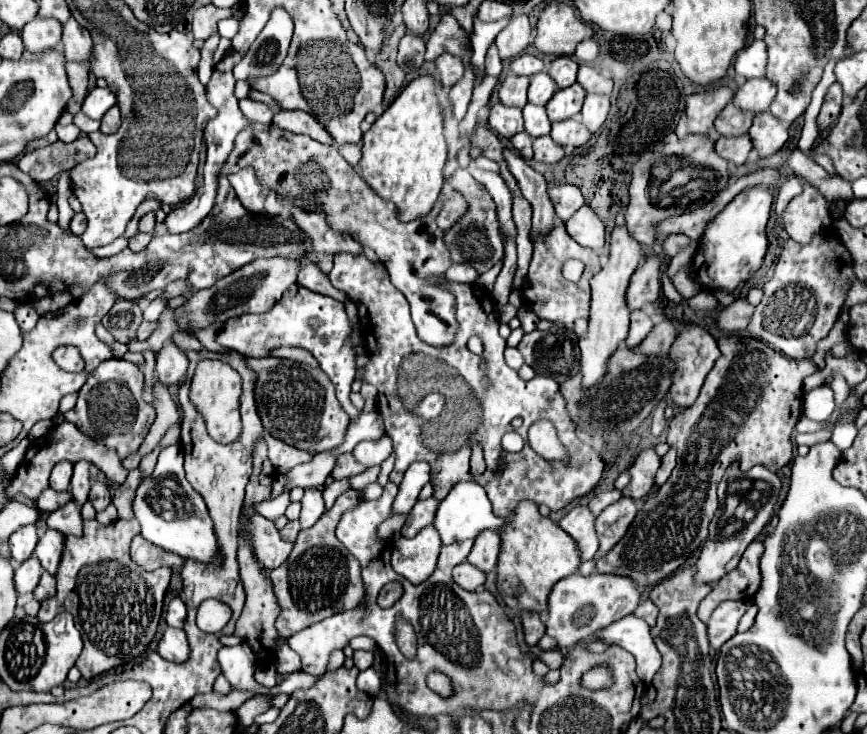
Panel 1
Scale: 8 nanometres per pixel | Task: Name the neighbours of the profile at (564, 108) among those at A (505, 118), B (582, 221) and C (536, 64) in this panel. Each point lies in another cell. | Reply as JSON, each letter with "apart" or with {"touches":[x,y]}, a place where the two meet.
{"A":"apart","B":"apart","C":"apart"}

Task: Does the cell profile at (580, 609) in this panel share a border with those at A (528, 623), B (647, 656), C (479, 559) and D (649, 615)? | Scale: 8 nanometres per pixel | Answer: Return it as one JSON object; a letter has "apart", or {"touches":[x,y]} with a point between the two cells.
{"A":{"touches":[544,624]},"B":{"touches":[614,622]},"C":"apart","D":{"touches":[638,604]}}

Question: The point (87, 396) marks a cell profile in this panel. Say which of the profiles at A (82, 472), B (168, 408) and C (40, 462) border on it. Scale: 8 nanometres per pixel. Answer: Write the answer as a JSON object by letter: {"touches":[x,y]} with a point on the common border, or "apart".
{"A":"apart","B":{"touches":[149,429]},"C":{"touches":[94,439]}}

